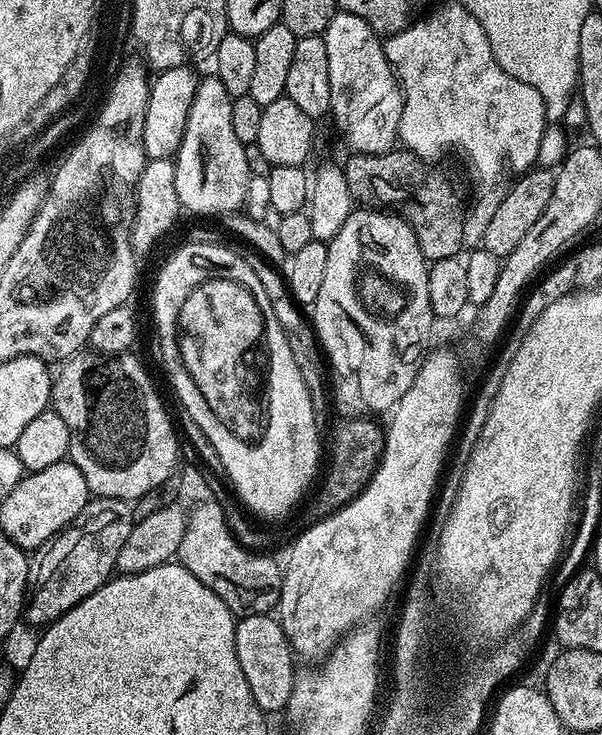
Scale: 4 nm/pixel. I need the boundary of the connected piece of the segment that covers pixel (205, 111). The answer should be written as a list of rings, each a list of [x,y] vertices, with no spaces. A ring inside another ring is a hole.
[[[215,74],[203,77],[197,87],[196,100],[192,104],[191,116],[175,154],[175,186],[178,190],[181,209],[185,213],[197,212],[200,216],[219,216],[239,213],[245,207],[250,173],[245,144],[238,142],[230,127],[230,106],[233,97]]]

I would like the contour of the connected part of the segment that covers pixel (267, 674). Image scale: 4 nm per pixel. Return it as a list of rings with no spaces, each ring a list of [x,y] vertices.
[[[275,615],[240,616],[237,619],[234,650],[238,654],[238,666],[242,666],[242,675],[246,677],[246,686],[250,686],[250,694],[254,694],[254,702],[258,702],[265,714],[272,714],[279,706],[281,709],[290,691],[293,673],[292,654],[288,648],[289,638]]]

